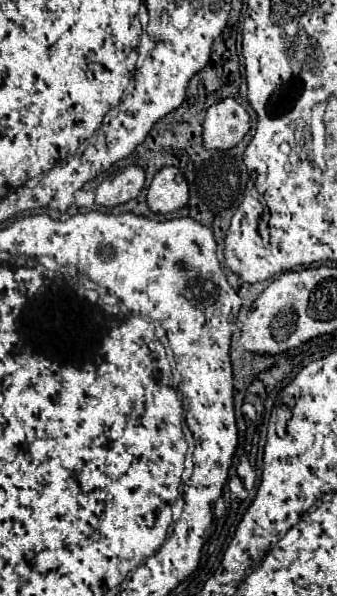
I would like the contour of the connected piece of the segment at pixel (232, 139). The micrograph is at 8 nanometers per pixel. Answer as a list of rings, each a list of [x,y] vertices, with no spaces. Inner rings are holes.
[[[233,97],[207,109],[203,123],[205,149],[231,149],[249,133],[249,115]]]

